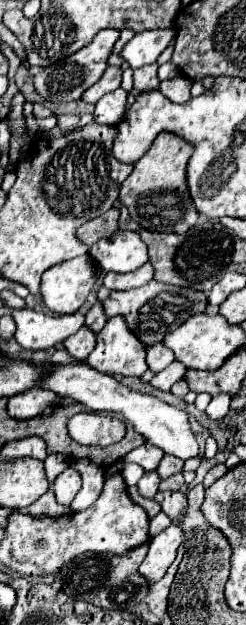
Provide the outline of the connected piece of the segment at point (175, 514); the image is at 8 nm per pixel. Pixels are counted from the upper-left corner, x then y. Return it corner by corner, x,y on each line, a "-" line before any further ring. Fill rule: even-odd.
158,491
154,499
162,505
162,511
164,511
170,519
174,519
174,521
178,521
178,523
184,521
186,505
188,505
184,493
180,493
180,491
178,491
178,493
172,493
172,491

